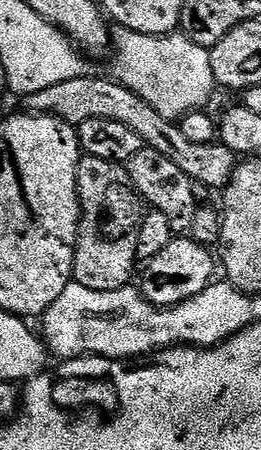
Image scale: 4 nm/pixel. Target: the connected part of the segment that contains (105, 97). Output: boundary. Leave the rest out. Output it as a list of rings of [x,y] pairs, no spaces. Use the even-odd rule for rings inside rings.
[[[87,74],[80,78],[71,78],[69,82],[60,82],[49,90],[40,90],[40,94],[25,97],[25,111],[30,114],[54,116],[75,126],[89,120],[120,122],[120,126],[136,133],[145,147],[160,150],[160,154],[172,158],[172,162],[176,162],[176,166],[180,166],[180,170],[184,170],[184,174],[188,174],[188,178],[194,181],[195,185],[225,189],[236,167],[236,153],[228,150],[228,146],[221,142],[201,144],[184,138],[175,121],[156,114],[156,110],[152,110],[152,106],[144,102],[144,98],[132,94],[132,90],[128,90],[117,80],[103,76]]]

